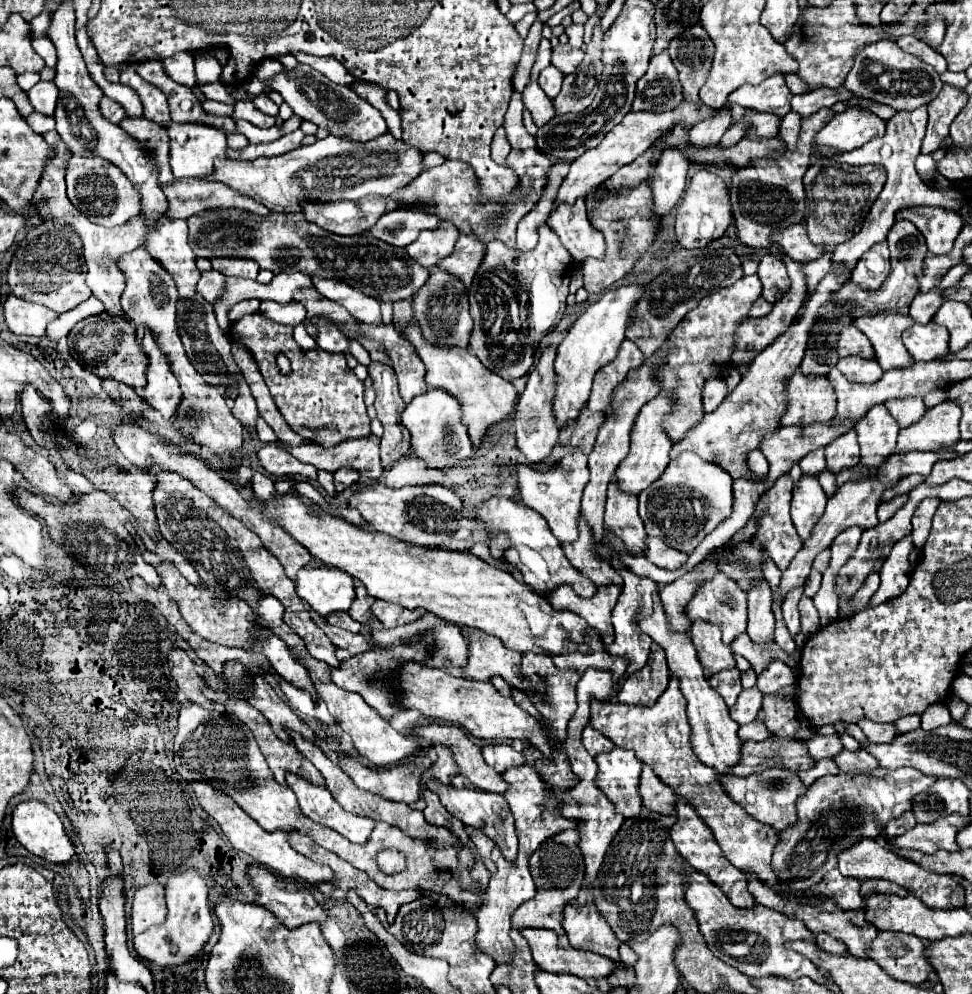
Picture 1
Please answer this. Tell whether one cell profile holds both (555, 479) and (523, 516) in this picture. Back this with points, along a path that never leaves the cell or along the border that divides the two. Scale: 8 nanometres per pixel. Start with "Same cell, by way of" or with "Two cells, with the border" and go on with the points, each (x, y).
Two cells, with the border (522, 502), (532, 507), (533, 511), (537, 511), (547, 521), (553, 535), (562, 544)

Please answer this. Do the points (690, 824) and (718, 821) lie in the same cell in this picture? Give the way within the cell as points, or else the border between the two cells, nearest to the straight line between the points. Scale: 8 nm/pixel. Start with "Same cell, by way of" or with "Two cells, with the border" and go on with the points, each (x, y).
Two cells, with the border (678, 798), (683, 798), (693, 806), (701, 821), (707, 827), (710, 827), (711, 833), (717, 840), (719, 847), (721, 847), (723, 855), (729, 860)

